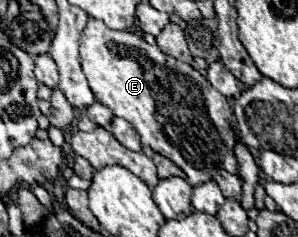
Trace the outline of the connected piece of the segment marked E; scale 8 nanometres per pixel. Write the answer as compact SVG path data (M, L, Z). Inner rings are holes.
M89 17L87 27L81 35L81 69L89 81L89 87L97 101L113 111L113 115L127 119L145 147L151 147L159 155L171 159L183 173L185 181L191 187L211 181L217 171L239 173L233 147L237 143L237 131L233 129L233 111L227 99L209 85L209 81L193 69L189 63L177 61L175 57L165 55L157 45L145 43L143 37L133 35L131 31L113 31L103 21Z

